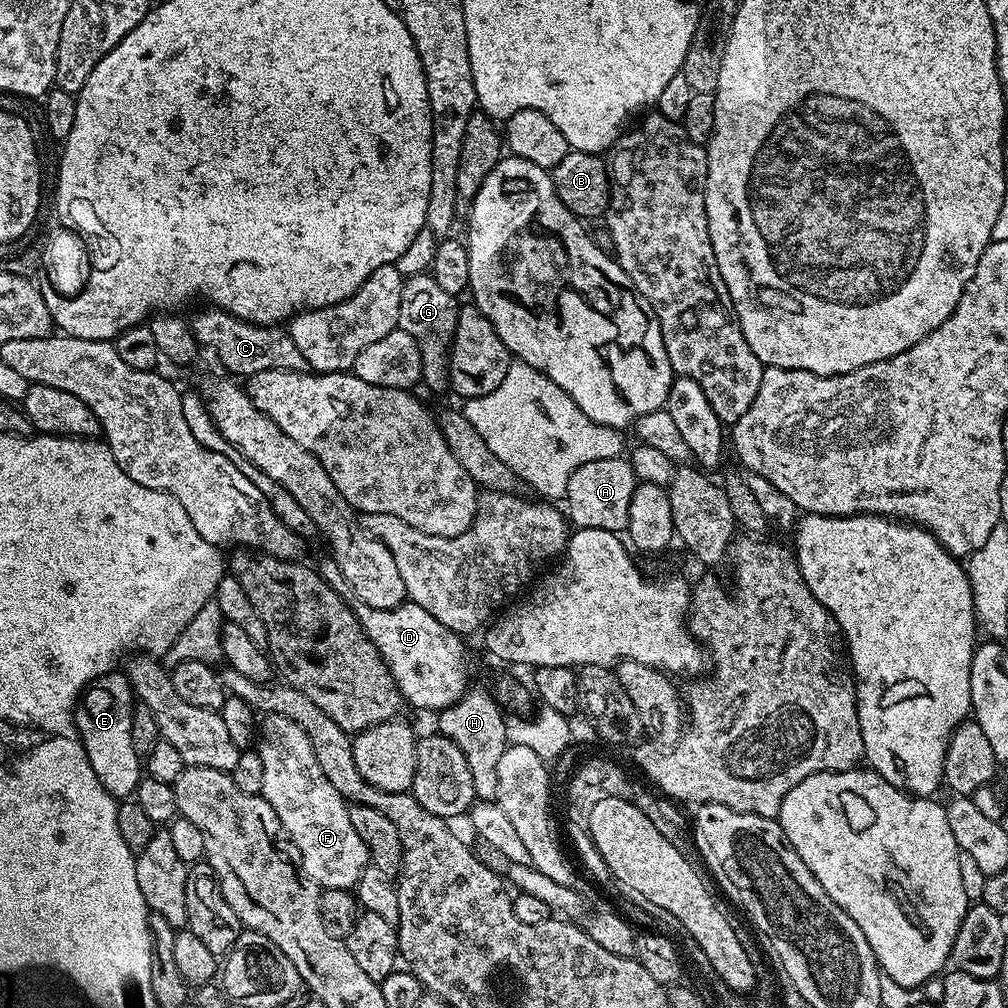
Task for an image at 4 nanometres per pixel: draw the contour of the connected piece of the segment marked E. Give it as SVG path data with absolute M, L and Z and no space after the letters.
M120 670L93 680L84 689L76 706L76 729L84 743L86 758L90 758L94 774L98 774L98 782L117 798L131 797L142 779L142 757L134 754L134 746L130 743L133 707L132 684Z

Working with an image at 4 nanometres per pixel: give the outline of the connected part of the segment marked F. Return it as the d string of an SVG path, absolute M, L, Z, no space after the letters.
M267 713L258 724L258 751L262 758L263 781L260 795L270 806L274 806L274 814L278 814L278 822L282 822L284 835L291 840L294 847L300 851L299 867L305 876L314 883L325 888L355 889L360 881L360 875L369 867L368 851L362 838L350 826L348 801L330 786L330 778L322 774L322 768L314 758L314 746L310 746L310 738L298 722L286 718L282 714Z

